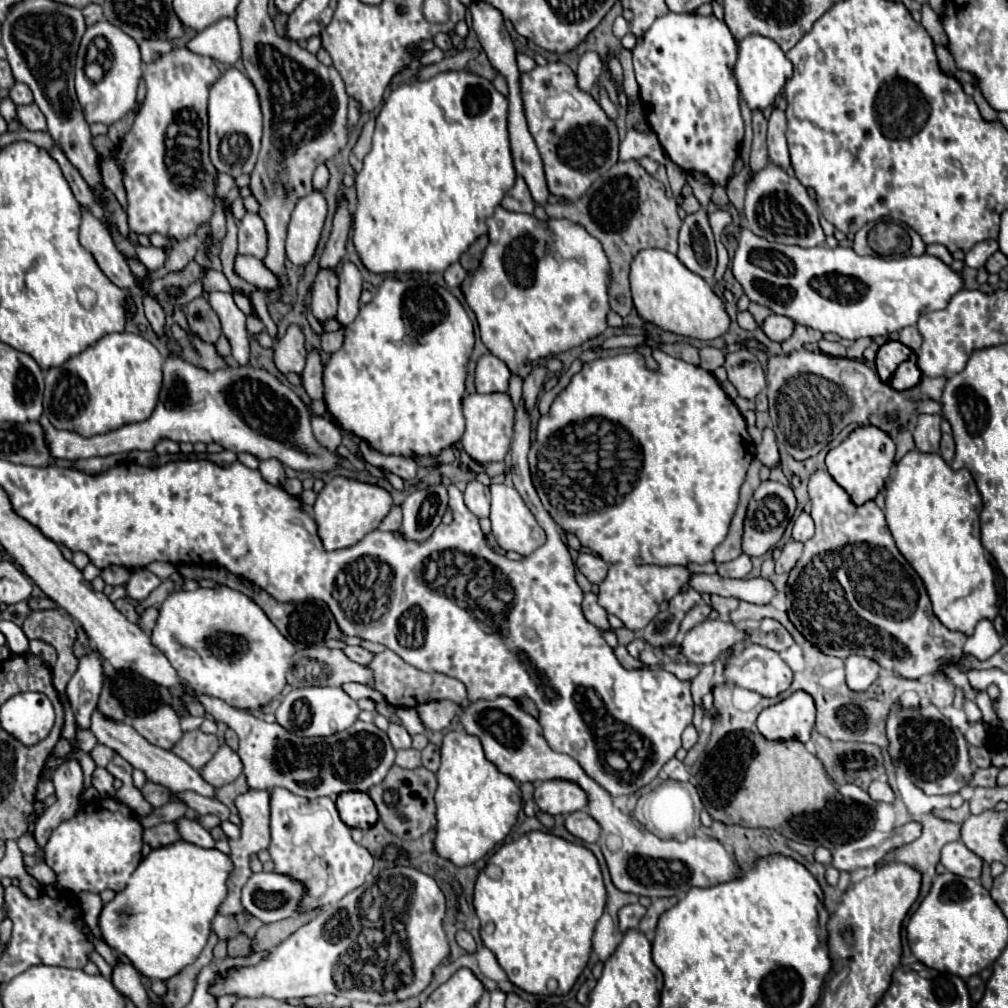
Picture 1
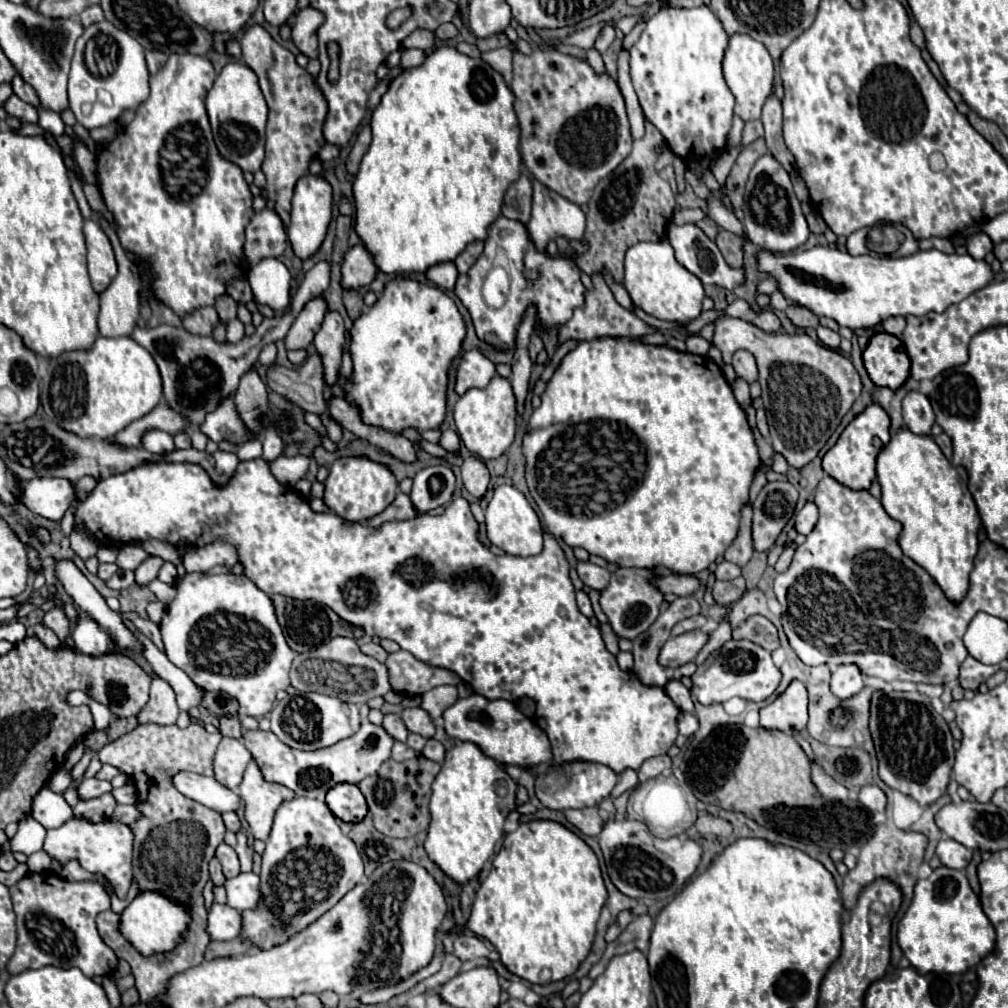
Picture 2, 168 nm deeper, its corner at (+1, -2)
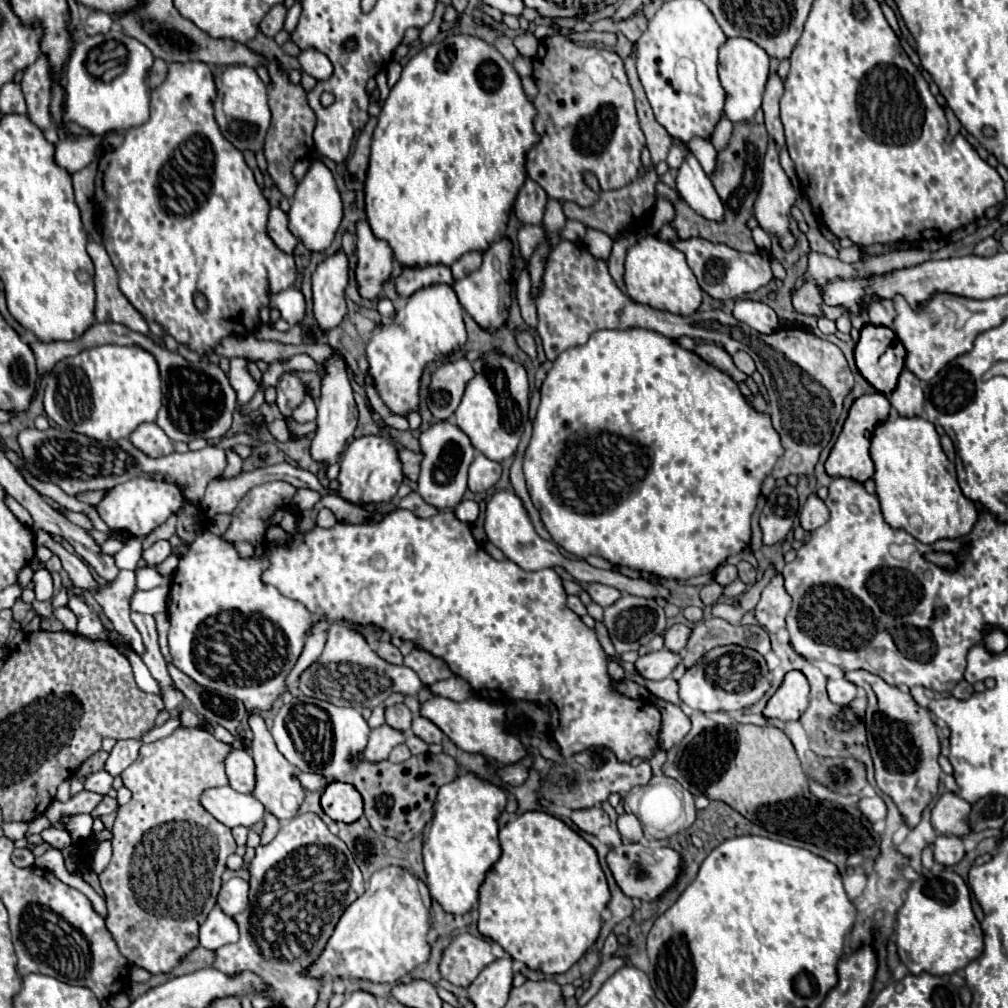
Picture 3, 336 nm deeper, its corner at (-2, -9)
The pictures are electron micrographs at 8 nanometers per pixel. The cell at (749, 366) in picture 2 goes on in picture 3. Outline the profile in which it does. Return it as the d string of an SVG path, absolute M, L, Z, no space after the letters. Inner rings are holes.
M736 352L734 354L734 364L738 370L742 370L746 376L752 376L756 372L756 366L754 366L754 360L746 354L746 352Z

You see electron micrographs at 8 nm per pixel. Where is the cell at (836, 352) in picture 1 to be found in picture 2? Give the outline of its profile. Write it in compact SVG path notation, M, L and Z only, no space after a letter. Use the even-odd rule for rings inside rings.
M819 325L819 327L817 327L817 335L819 335L819 339L821 339L823 345L827 345L827 347L831 347L831 349L837 349L837 347L839 347L839 341L841 341L839 333L835 333L835 331Z

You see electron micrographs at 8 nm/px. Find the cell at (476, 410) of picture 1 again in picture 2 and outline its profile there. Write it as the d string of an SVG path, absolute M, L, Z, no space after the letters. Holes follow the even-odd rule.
M495 375L489 381L489 387L485 389L469 389L463 397L459 397L459 401L453 407L453 419L459 437L463 439L465 447L483 461L497 459L511 447L515 439L515 417L517 401L513 395L513 387L511 381L501 375Z

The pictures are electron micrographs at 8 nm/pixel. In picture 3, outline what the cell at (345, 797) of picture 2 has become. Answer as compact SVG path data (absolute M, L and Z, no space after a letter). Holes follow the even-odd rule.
M330 782L328 790L324 790L322 794L320 804L332 820L344 824L352 824L364 814L358 790L346 782Z

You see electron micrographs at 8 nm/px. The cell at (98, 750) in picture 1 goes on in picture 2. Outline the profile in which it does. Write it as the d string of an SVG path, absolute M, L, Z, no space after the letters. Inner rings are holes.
M145 723L139 725L135 731L131 731L129 735L123 735L121 739L115 739L113 743L107 743L97 755L101 759L101 763L109 763L113 767L117 767L121 773L131 775L137 787L137 803L135 807L139 809L141 817L135 819L129 827L135 835L133 839L133 881L139 885L139 891L161 891L161 895L169 895L169 899L173 899L175 903L187 905L189 913L191 913L191 923L189 923L189 931L185 931L185 939L173 949L173 951L165 951L161 955L141 955L119 931L119 919L121 915L115 911L101 911L97 915L97 929L101 939L117 953L119 959L125 959L131 969L133 969L133 977L135 977L135 987L141 995L141 1001L151 1001L155 999L155 995L165 991L165 983L171 975L181 973L189 967L195 967L203 961L203 953L209 945L209 935L205 931L207 925L207 909L205 909L205 901L203 901L203 887L209 881L209 861L215 857L215 849L223 843L223 835L225 835L225 825L223 819L217 811L211 811L207 807L203 807L201 803L187 799L185 795L181 795L175 787L173 787L173 775L179 771L191 771L191 773L203 773L203 775L211 775L213 773L213 755L215 749L221 741L221 733L207 733L203 725L199 723L191 723L185 729L179 729L177 725L169 725L169 727L161 727L157 723Z

